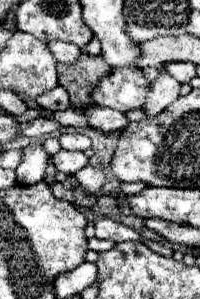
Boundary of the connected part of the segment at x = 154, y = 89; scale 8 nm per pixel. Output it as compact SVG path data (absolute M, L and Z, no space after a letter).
M162 72L158 80L150 84L150 96L146 96L144 110L148 116L154 116L166 108L166 104L172 104L180 96L180 84L176 80L170 80L168 72Z

